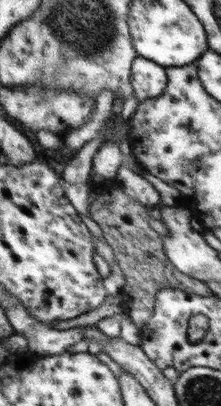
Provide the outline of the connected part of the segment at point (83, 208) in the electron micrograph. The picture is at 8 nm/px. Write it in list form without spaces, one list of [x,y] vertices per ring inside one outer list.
[[[105,124],[98,136],[88,141],[83,147],[80,147],[76,156],[74,156],[62,172],[62,187],[66,198],[73,204],[80,216],[87,218],[89,211],[90,173],[92,171],[93,158],[99,151],[100,146],[105,142]]]

